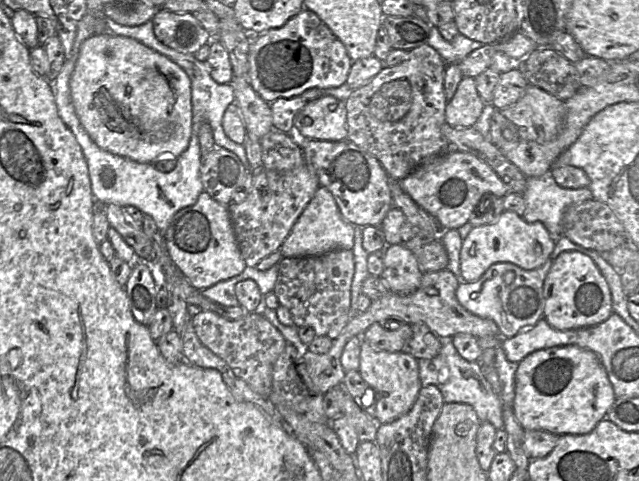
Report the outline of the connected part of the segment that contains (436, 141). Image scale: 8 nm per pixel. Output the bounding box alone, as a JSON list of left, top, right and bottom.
[345,44,450,180]

